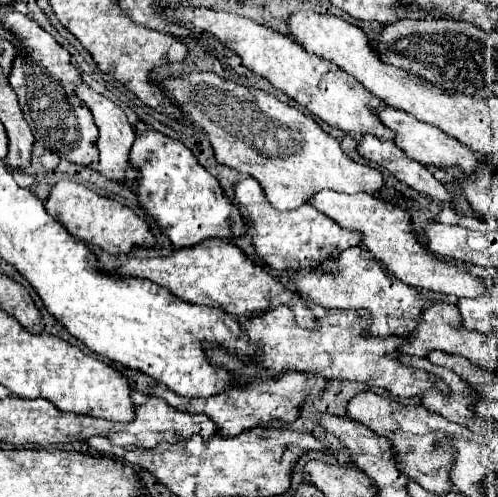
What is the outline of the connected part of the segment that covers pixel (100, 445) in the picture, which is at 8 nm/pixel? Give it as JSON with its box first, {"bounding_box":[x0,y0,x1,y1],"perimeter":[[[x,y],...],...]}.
{"bounding_box":[85,436,119,458],"perimeter":[[[93,436],[89,440],[85,440],[87,446],[95,448],[101,456],[107,456],[107,458],[119,458],[119,448],[113,446],[105,436]]]}

